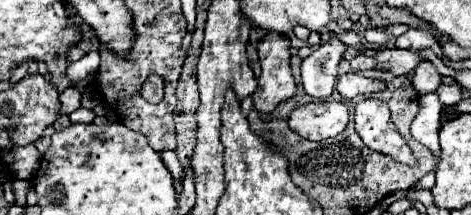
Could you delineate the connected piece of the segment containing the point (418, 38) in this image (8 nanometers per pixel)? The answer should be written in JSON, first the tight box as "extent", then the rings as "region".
{"extent":[395,30,443,56],"region":[[[407,30],[401,38],[397,38],[395,42],[397,48],[407,48],[407,50],[419,50],[419,48],[431,48],[435,50],[437,56],[443,54],[441,44],[427,32],[427,30]]]}

